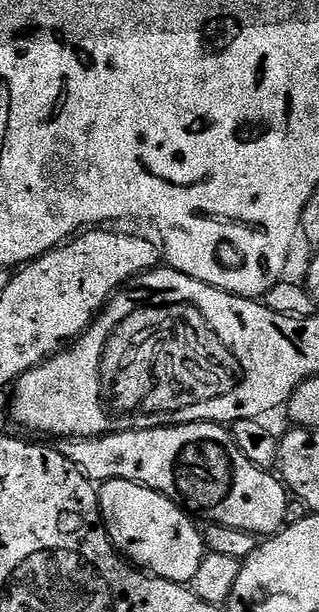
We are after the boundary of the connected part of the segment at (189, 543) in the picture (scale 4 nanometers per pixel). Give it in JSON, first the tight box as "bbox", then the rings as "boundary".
{"bbox":[98,478,206,584],"boundary":[[[121,478],[102,482],[98,493],[100,516],[108,530],[108,539],[127,561],[157,578],[191,584],[206,555],[204,536],[201,527],[195,526],[193,515],[140,482]]]}

